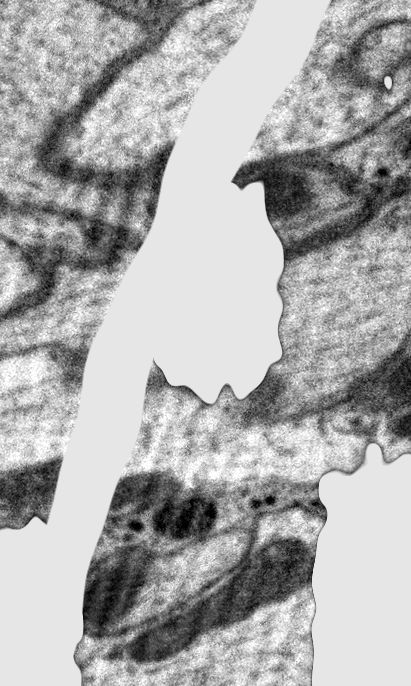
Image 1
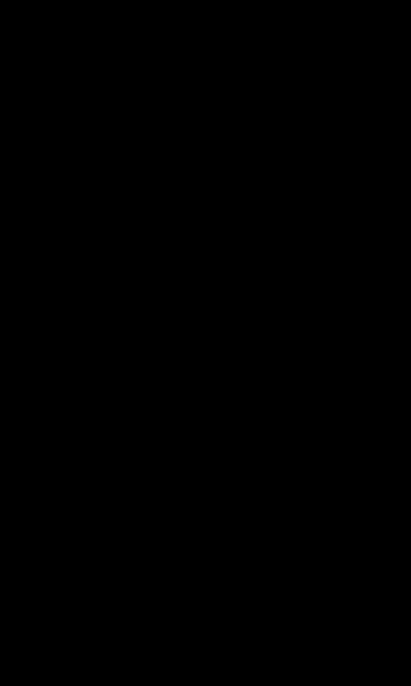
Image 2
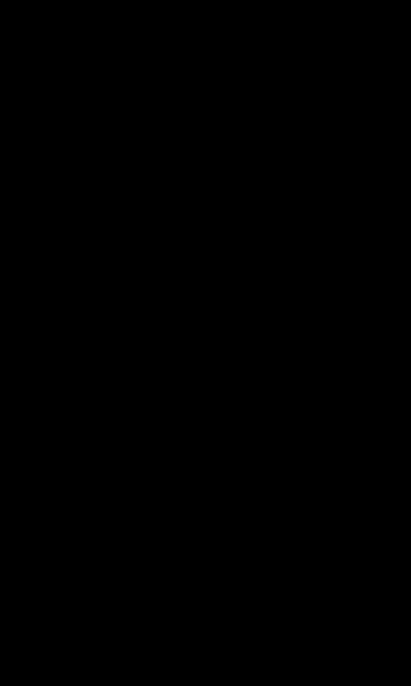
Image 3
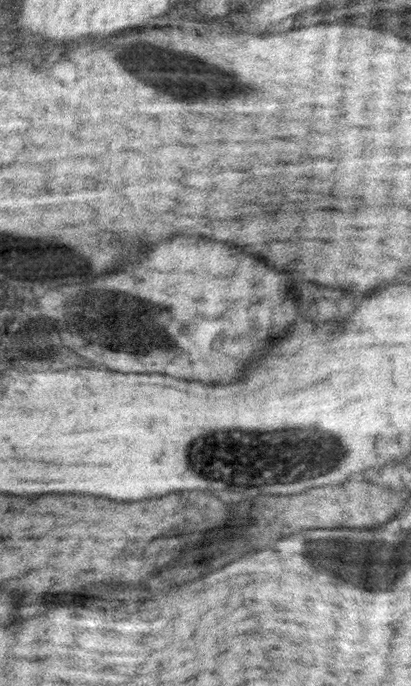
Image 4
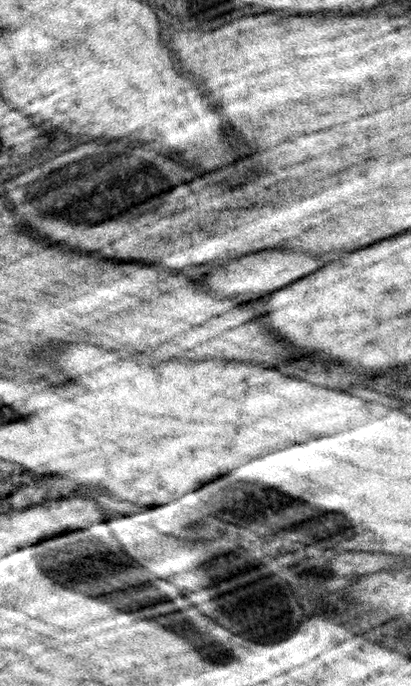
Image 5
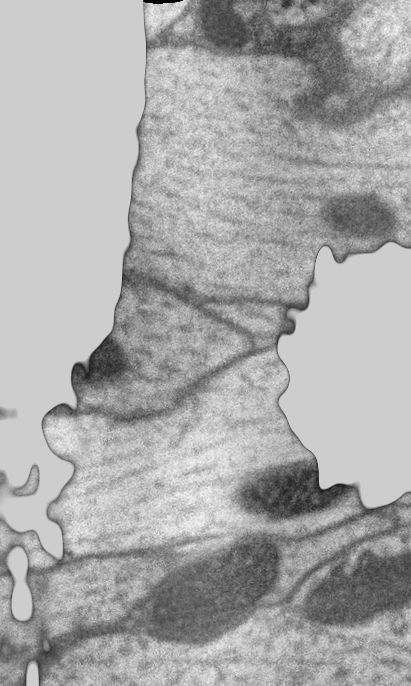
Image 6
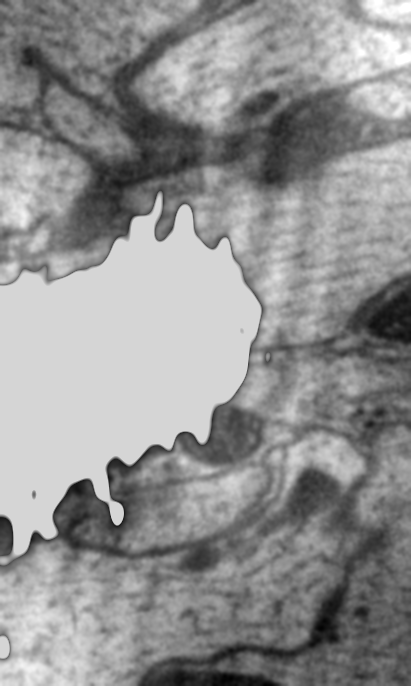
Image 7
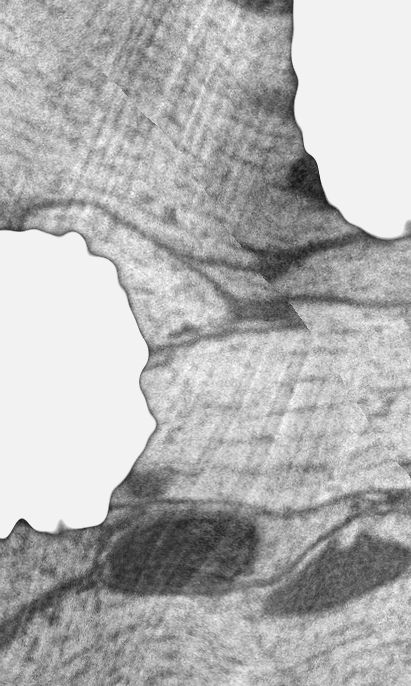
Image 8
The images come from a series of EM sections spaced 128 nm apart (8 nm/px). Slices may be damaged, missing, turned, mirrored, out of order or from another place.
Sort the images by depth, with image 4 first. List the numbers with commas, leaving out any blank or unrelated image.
4, 6, 8, 5, 1, 7

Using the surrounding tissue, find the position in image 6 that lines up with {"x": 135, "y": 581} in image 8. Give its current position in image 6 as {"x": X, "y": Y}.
{"x": 168, "y": 633}

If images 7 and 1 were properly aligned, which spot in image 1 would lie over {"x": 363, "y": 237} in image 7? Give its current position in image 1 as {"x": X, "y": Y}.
{"x": 323, "y": 313}

